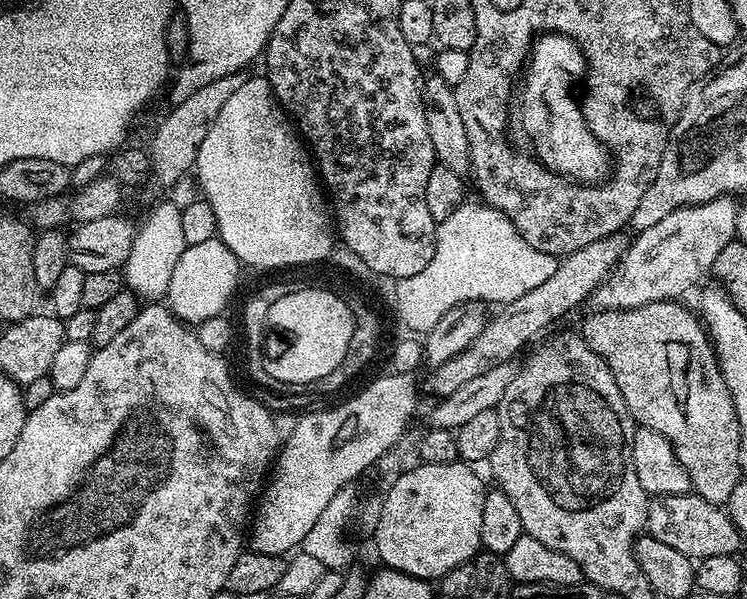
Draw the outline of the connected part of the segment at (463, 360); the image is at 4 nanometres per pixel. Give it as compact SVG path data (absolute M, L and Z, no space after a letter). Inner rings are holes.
M618 231L613 236L598 238L598 242L590 242L590 246L582 246L582 250L574 250L574 254L563 257L557 263L554 274L550 274L550 278L546 278L542 286L522 294L522 298L514 298L514 302L503 305L497 311L500 313L497 316L495 313L489 319L484 329L478 334L478 338L474 338L474 342L470 342L470 346L466 346L462 354L450 358L444 364L435 365L431 369L432 373L428 376L428 388L433 392L434 397L443 398L454 394L478 374L483 374L499 364L515 361L537 339L535 336L539 332L546 331L555 320L560 320L567 312L574 311L580 303L584 304L591 293L616 268L624 252L629 248L629 237L626 238L624 235L623 231Z

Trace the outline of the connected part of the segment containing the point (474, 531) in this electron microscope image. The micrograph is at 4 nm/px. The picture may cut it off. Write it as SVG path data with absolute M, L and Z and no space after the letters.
M464 462L446 466L417 463L415 467L402 473L383 495L384 505L381 518L378 519L374 542L376 552L380 555L379 563L383 567L410 574L419 580L436 582L441 576L454 570L454 566L469 563L481 551L482 502L486 485L480 481L477 469Z

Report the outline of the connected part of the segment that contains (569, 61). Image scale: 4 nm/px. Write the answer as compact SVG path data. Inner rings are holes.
M544 34L533 43L508 114L510 139L517 149L531 154L544 167L577 184L598 184L608 179L614 161L590 130L578 96L572 91L586 76L582 50L568 36Z

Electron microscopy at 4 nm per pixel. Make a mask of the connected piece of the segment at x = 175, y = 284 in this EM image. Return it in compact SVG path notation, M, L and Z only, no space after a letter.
M219 238L187 245L178 258L178 266L174 266L174 274L170 274L167 307L189 326L201 324L221 315L225 311L224 307L231 302L236 286L241 283L241 267L236 255Z

